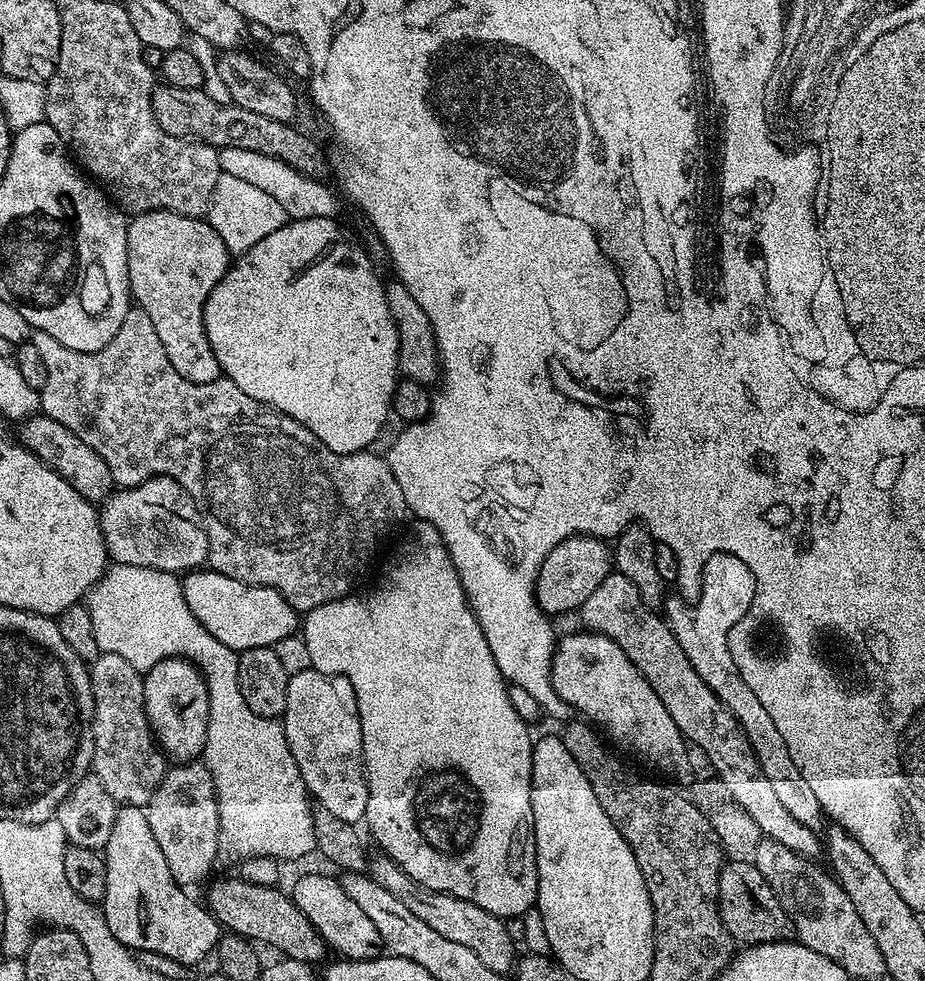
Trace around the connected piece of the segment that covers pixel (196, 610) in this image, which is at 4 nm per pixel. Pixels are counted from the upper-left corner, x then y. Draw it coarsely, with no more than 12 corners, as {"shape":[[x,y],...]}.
{"shape":[[193,570],[190,614],[237,654],[297,635],[278,590]]}

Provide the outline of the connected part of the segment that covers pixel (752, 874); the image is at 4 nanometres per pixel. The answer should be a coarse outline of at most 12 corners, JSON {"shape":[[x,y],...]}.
{"shape":[[747,860],[718,880],[722,922],[737,945],[796,936],[766,878]]}

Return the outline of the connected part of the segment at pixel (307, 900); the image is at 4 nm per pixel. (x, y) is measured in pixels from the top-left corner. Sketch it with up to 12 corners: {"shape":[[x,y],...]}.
{"shape":[[308,872],[290,895],[325,945],[374,959],[382,934],[335,875]]}

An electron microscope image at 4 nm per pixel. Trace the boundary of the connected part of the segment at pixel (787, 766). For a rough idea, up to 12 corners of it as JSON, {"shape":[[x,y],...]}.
{"shape":[[712,558],[700,599],[662,615],[732,712],[777,799],[812,831],[821,803],[766,706],[742,682],[732,627],[756,597],[738,558]]}

